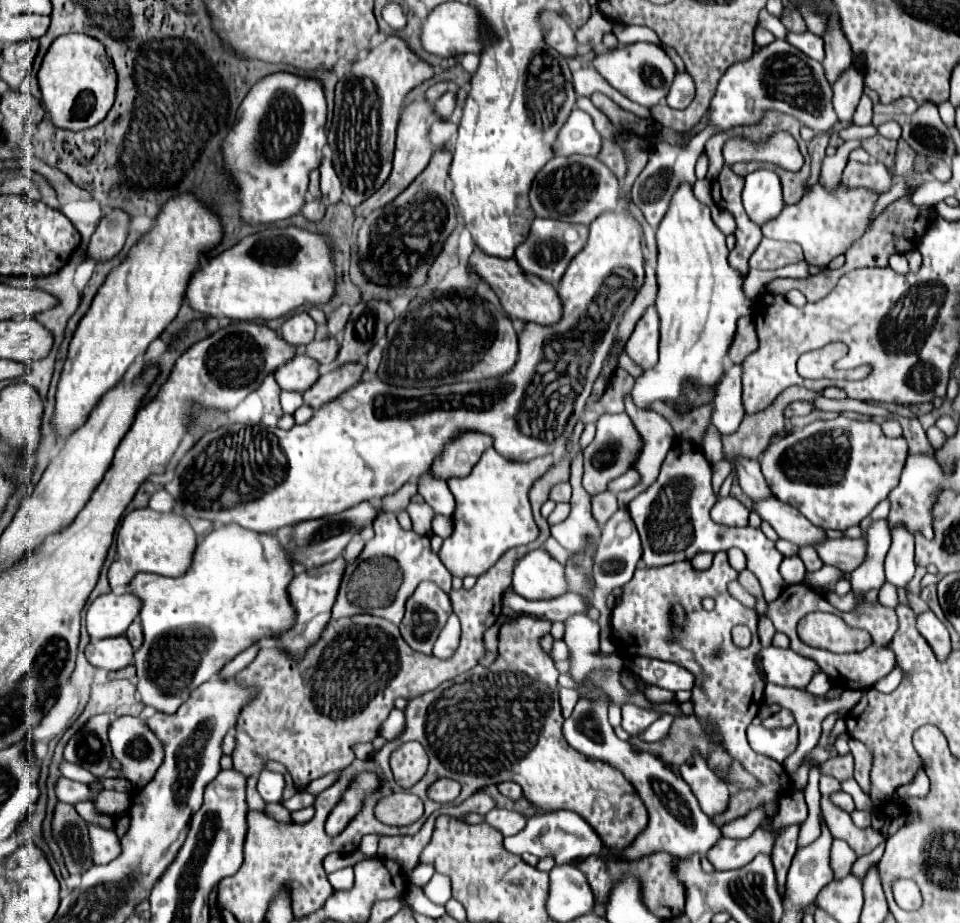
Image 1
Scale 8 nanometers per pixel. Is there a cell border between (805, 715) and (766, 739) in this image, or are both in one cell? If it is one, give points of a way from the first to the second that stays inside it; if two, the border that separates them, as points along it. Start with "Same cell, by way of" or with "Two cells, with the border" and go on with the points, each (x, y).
Two cells, with the border (783, 764), (784, 760), (786, 760), (788, 756), (792, 755), (792, 752), (796, 750), (798, 745), (799, 728), (798, 725), (795, 723)

